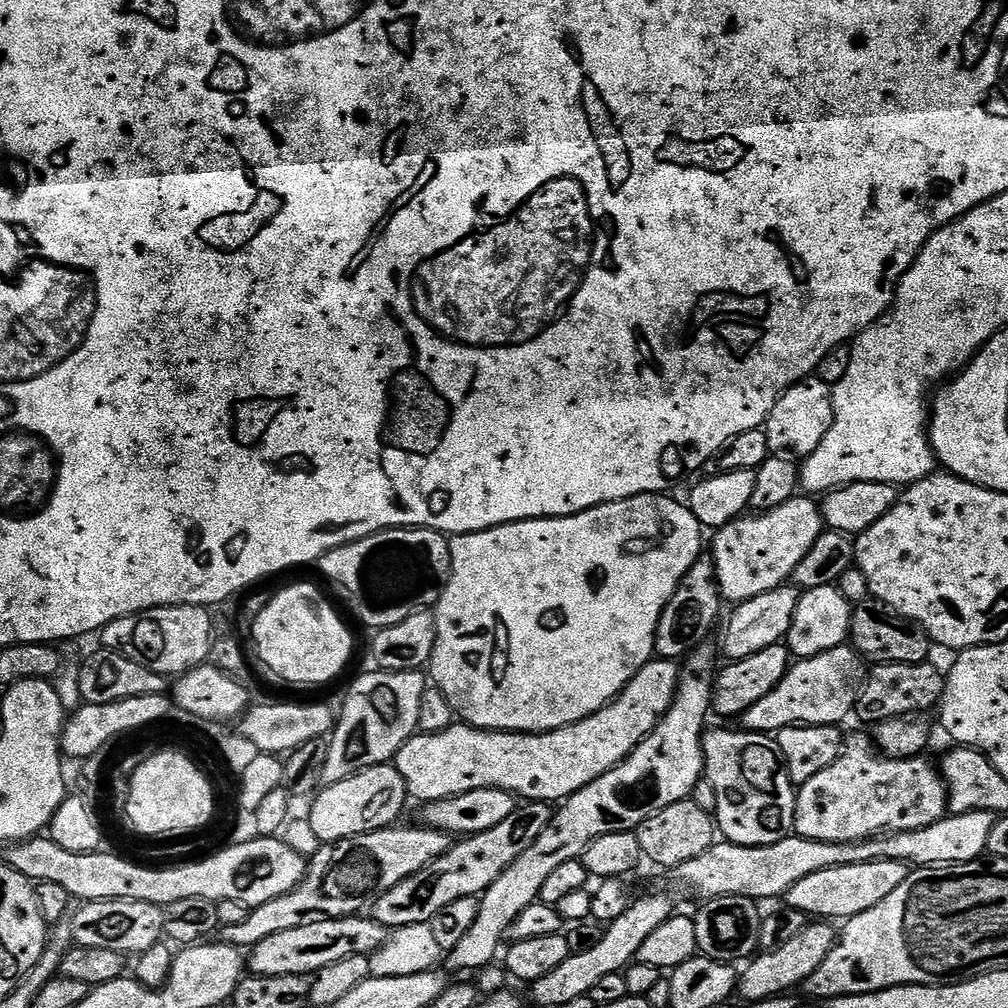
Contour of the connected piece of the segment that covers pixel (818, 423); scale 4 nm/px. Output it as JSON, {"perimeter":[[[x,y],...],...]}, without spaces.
{"perimeter":[[[815,374],[806,380],[800,380],[791,384],[778,398],[774,410],[769,414],[763,427],[768,439],[768,451],[773,456],[787,456],[789,458],[803,458],[814,454],[818,450],[818,442],[826,438],[826,430],[832,425],[832,388],[826,382],[822,382]]]}

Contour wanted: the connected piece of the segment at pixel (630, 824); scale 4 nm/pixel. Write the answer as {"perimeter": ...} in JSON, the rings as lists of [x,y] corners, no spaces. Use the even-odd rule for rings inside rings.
{"perimeter":[[[711,639],[703,640],[693,652],[683,657],[672,705],[650,735],[621,764],[614,766],[614,770],[602,774],[602,778],[594,778],[590,786],[582,786],[582,790],[563,801],[553,811],[550,826],[538,834],[538,842],[534,842],[522,858],[515,860],[500,875],[498,882],[480,897],[474,926],[470,926],[470,931],[454,950],[446,953],[450,971],[475,973],[489,967],[495,961],[492,959],[496,951],[497,956],[501,951],[514,918],[518,918],[526,906],[539,901],[546,877],[562,866],[562,862],[581,859],[594,838],[602,838],[602,834],[635,832],[636,827],[646,822],[646,818],[658,814],[658,810],[666,810],[666,806],[691,797],[694,786],[704,776],[704,737],[709,727],[712,688],[716,685],[718,671],[718,648],[712,643]]]}

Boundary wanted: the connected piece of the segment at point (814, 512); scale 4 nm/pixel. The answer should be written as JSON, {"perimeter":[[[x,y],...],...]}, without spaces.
{"perimeter":[[[797,494],[790,502],[782,502],[782,506],[769,512],[745,514],[738,520],[731,520],[725,528],[715,533],[716,541],[713,544],[711,541],[710,544],[710,559],[716,564],[716,580],[720,584],[720,594],[725,601],[732,600],[733,605],[741,604],[750,598],[758,598],[758,594],[785,587],[791,581],[798,562],[802,562],[802,558],[810,554],[814,542],[818,542],[820,533],[826,528],[821,505],[812,500],[815,499]]]}

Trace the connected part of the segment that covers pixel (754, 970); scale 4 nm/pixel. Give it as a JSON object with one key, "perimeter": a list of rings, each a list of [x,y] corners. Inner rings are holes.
{"perimeter":[[[812,922],[807,928],[798,934],[798,938],[786,942],[786,946],[778,946],[773,952],[760,952],[747,965],[745,972],[741,971],[738,976],[738,996],[744,1000],[759,1002],[762,1000],[775,1000],[783,997],[791,988],[799,989],[805,980],[826,962],[830,950],[835,946],[838,932],[831,923]]]}

